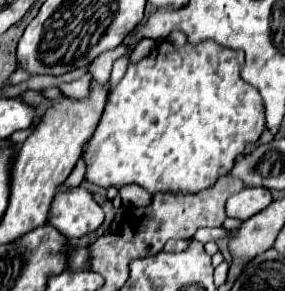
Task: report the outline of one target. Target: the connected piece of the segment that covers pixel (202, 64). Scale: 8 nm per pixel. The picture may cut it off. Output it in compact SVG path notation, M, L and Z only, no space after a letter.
M169 41L159 43L145 59L129 65L123 79L111 91L103 117L83 151L87 161L85 177L101 187L137 183L149 193L167 189L173 193L197 193L207 189L221 175L227 175L235 157L245 149L245 143L257 141L265 125L259 91L241 79L243 63L243 51L225 49L211 41L199 45L187 43L181 49Z

